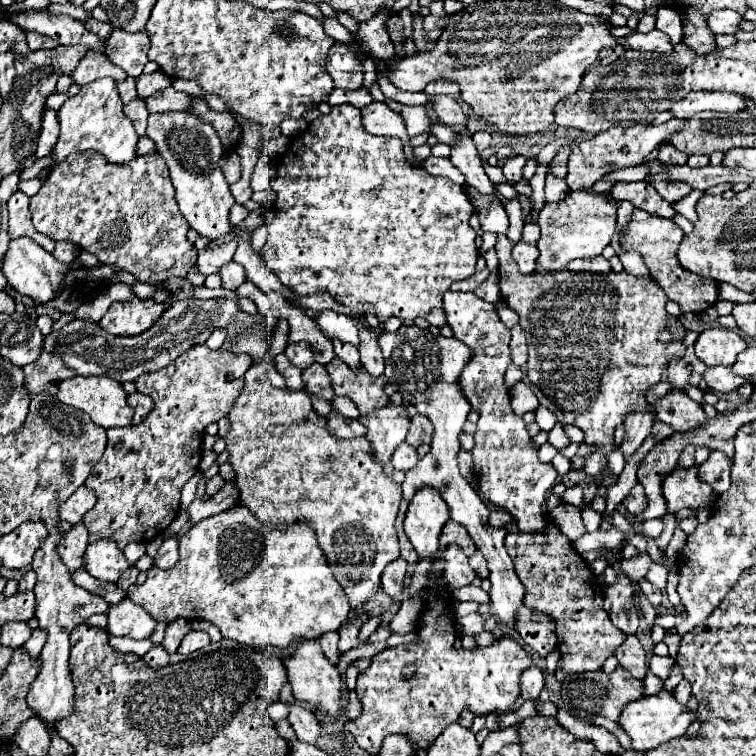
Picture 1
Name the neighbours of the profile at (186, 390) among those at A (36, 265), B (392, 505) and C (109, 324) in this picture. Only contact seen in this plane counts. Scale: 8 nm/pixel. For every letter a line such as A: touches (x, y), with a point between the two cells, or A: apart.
A: apart
B: touches (240, 390)
C: apart

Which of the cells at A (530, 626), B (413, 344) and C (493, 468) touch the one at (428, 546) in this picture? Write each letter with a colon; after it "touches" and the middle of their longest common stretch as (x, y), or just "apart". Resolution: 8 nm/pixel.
A: apart
B: touches (437, 493)
C: apart

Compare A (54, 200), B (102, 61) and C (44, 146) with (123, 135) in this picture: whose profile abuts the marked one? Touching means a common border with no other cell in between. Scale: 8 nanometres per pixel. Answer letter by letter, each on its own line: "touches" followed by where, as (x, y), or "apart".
A: touches (90, 152)
B: touches (101, 78)
C: touches (58, 133)

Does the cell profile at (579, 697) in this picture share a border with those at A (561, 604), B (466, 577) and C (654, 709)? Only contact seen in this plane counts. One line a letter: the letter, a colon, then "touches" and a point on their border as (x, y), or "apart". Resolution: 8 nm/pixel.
A: touches (580, 673)
B: apart
C: touches (628, 705)

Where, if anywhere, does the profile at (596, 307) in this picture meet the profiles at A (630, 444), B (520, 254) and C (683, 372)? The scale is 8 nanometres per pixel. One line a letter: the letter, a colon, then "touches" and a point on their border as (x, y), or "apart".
A: touches (634, 411)
B: touches (517, 266)
C: touches (670, 361)

